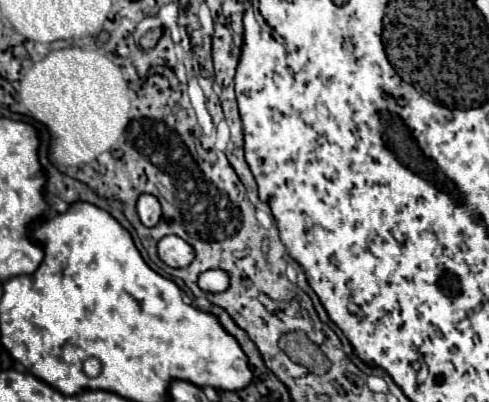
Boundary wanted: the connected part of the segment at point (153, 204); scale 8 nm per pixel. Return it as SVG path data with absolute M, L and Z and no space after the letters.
M141 195L137 201L137 213L145 227L155 227L161 219L161 205L155 195Z

